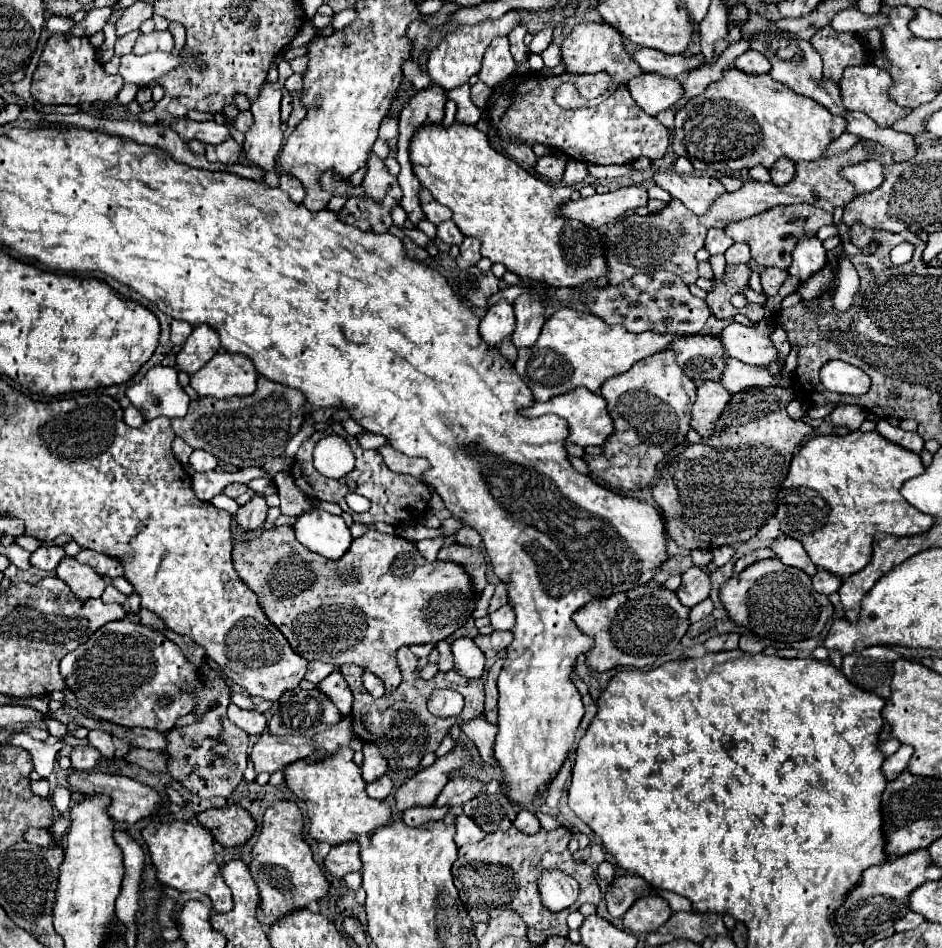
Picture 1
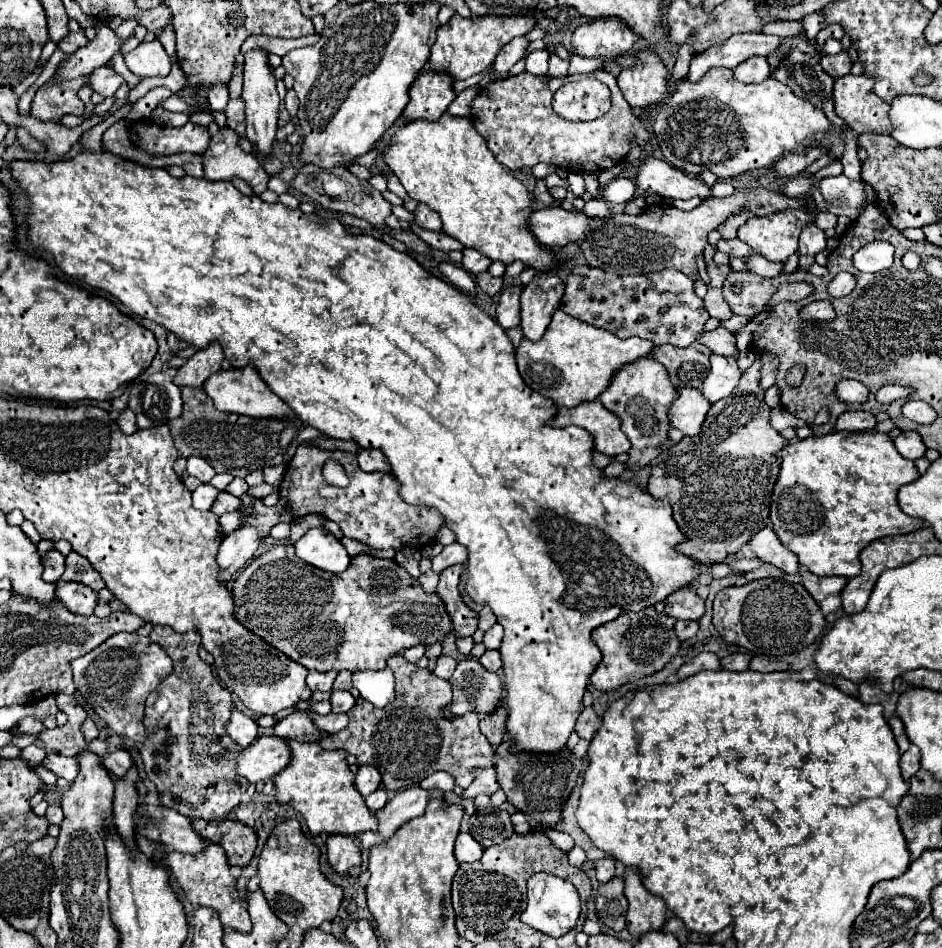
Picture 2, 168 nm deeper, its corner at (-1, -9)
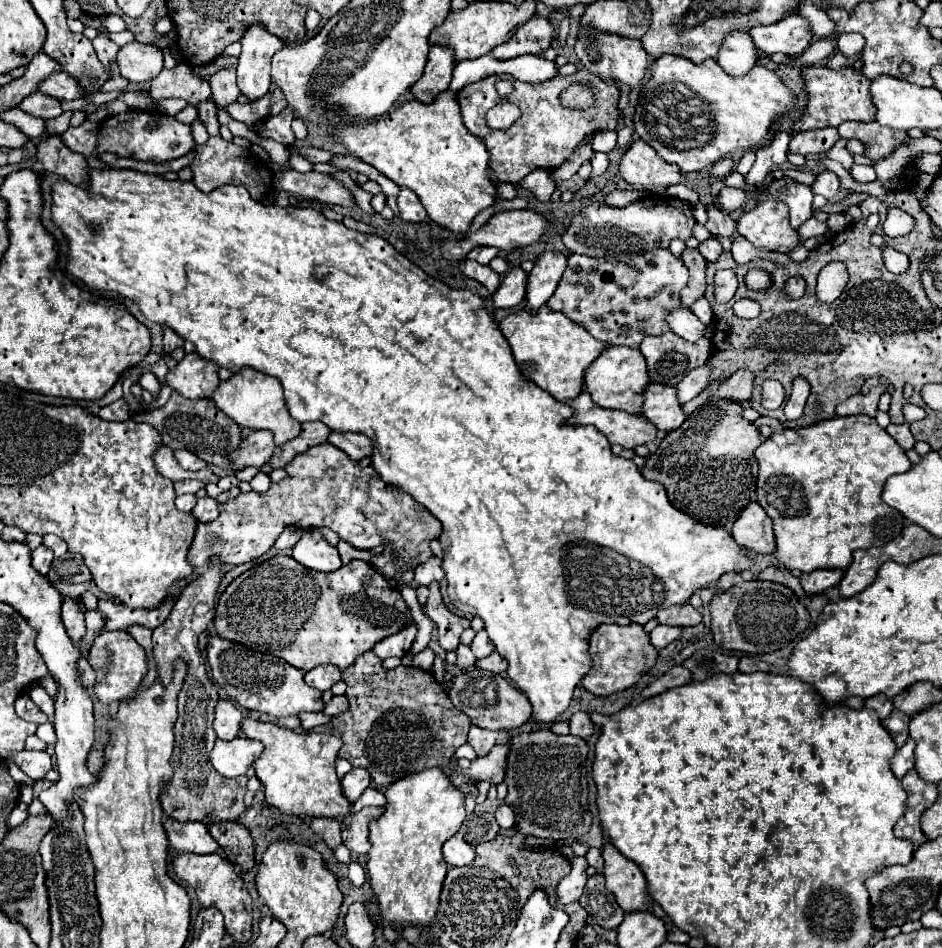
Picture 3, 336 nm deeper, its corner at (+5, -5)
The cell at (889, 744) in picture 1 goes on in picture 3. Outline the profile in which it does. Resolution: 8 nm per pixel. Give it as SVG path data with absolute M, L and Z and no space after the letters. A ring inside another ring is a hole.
M896 708L892 710L892 714L888 718L882 720L882 726L890 732L890 736L894 738L898 748L902 748L904 742L908 740L908 722L910 722L910 716L906 716L904 712L898 712Z

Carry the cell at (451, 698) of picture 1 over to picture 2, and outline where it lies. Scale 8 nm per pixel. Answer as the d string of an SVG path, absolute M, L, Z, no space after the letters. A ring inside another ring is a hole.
M476 658L460 660L450 684L454 698L446 708L448 716L462 716L466 712L488 716L496 712L498 704L504 700L504 684L500 676L484 670Z

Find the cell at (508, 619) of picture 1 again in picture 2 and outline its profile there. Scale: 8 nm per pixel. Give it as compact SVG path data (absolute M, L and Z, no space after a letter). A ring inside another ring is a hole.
M494 624L484 634L484 646L486 646L486 650L498 650L500 648L500 642L502 642L502 636L504 636L504 630L500 628L500 624Z

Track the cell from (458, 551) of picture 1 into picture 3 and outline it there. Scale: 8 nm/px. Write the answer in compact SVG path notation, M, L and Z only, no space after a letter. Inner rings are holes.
M430 584L430 598L424 606L424 614L432 618L438 626L438 642L444 650L456 650L460 644L460 634L470 626L468 618L452 614L440 594L440 584Z

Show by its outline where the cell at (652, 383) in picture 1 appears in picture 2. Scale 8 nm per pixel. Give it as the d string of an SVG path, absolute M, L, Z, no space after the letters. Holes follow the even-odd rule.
M642 358L634 360L630 364L624 364L622 368L616 370L612 376L608 388L598 396L598 400L614 412L622 420L622 432L628 436L632 442L630 448L630 460L628 468L638 470L652 462L660 454L660 446L668 446L668 430L672 428L668 424L668 404L676 400L676 388L668 380L666 368L656 362L654 358Z

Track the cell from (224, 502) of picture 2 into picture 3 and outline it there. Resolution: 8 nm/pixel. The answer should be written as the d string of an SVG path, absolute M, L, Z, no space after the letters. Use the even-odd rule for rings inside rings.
M204 496L198 500L198 504L194 506L192 514L198 518L198 522L212 522L216 516L218 516L218 500L216 498L210 498L210 496Z

